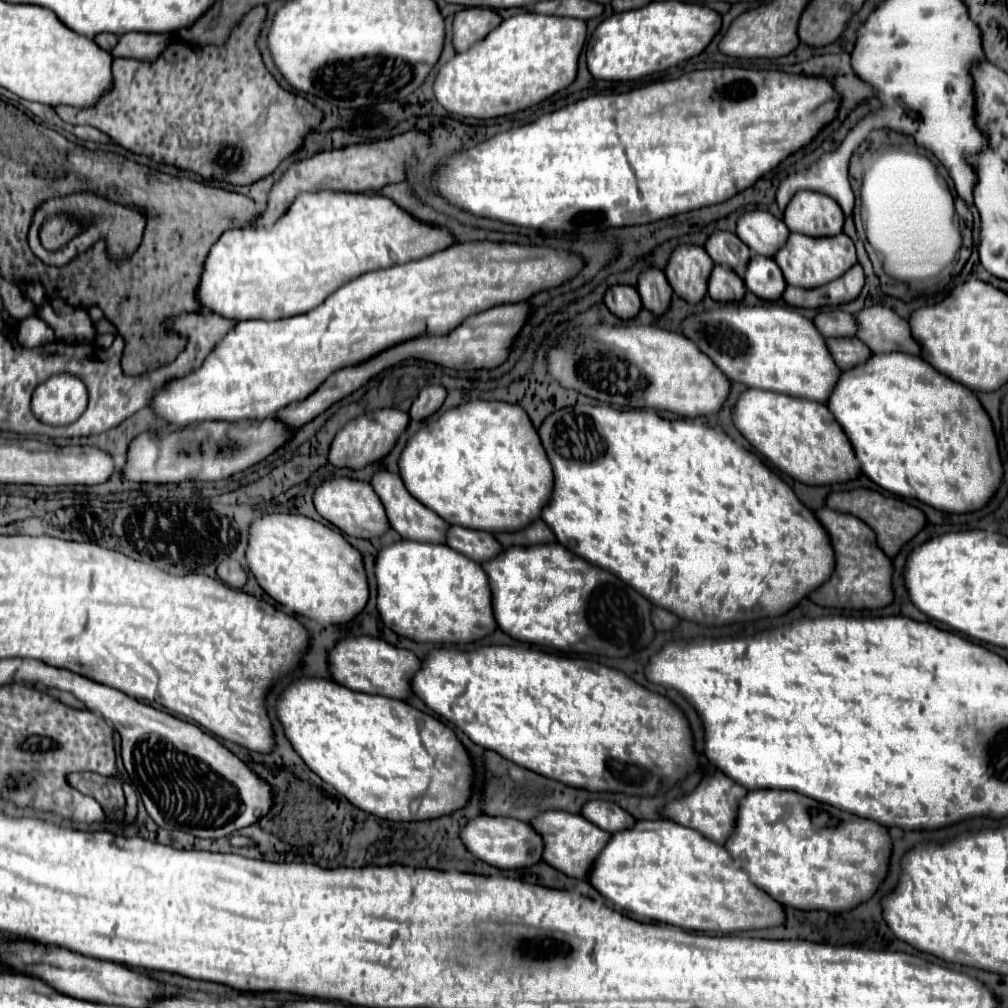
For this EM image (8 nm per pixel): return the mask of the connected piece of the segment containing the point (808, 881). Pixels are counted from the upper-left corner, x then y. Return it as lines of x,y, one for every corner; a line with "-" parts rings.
756,789
748,791
748,795
738,801
734,831
726,839
724,849
732,855
738,867
746,871
750,881
778,903
806,911
844,911
874,895
888,869
890,837
886,833
886,827
876,821
862,819
810,797
806,799
806,795
800,795
796,791

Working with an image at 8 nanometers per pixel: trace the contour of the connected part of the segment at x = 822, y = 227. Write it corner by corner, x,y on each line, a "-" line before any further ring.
802,189
790,199
784,211
784,223
790,231
806,233
810,237
826,237
842,231
844,213
832,197

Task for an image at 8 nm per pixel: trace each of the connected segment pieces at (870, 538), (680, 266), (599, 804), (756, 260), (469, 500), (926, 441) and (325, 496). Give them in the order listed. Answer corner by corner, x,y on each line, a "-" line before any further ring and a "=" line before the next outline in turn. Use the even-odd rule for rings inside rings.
820,507
820,511
814,511
814,515
830,535
836,567
830,579
824,581
818,589
814,589
808,597
820,607
836,607
836,609
876,609
888,605
892,601
892,589
890,589
892,563
878,549
874,531
858,517
840,511
830,511
828,507
=
678,245
664,269
672,289
686,301
700,301
708,291
708,275
714,261
698,245
=
592,799
588,803
584,803
582,807
582,815
598,825
600,829
612,833
612,831
622,831
630,825
634,825
634,817
630,813
626,813
622,807
618,807
612,801
604,801
604,799
=
752,255
748,265
746,265
746,275
744,275
744,285
760,299
772,301
782,295
786,289
784,275
780,267
774,263
770,257
762,255
=
466,401
450,407
440,417
426,421
414,437
408,439
398,459
400,477
406,489
446,523
494,531
518,531
540,517
552,491
552,467
542,449
540,437
526,411
502,401
=
902,351
874,353
864,363
842,371
826,407
846,431
862,473
900,497
914,497
934,509
968,513
986,505
1002,479
1002,465
992,423
976,395
930,367
924,359
=
332,477
332,479
326,479
326,481
322,481
316,487
312,501
314,501
316,511
326,521
330,521
338,529
342,529
346,535
360,537
360,539
372,539
376,535
382,535
390,527
378,495
364,481
356,481
356,479
350,479
350,477

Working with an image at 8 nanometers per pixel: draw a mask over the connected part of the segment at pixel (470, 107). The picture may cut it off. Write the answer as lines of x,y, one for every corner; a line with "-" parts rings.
538,13
512,15
504,19
494,31
490,31
484,39
474,43
468,51
454,55
444,67
440,67
432,87
434,97
448,113
474,119
492,119
522,111
558,93
576,79
576,67
584,45
584,37
586,37
586,23
580,19
546,17

